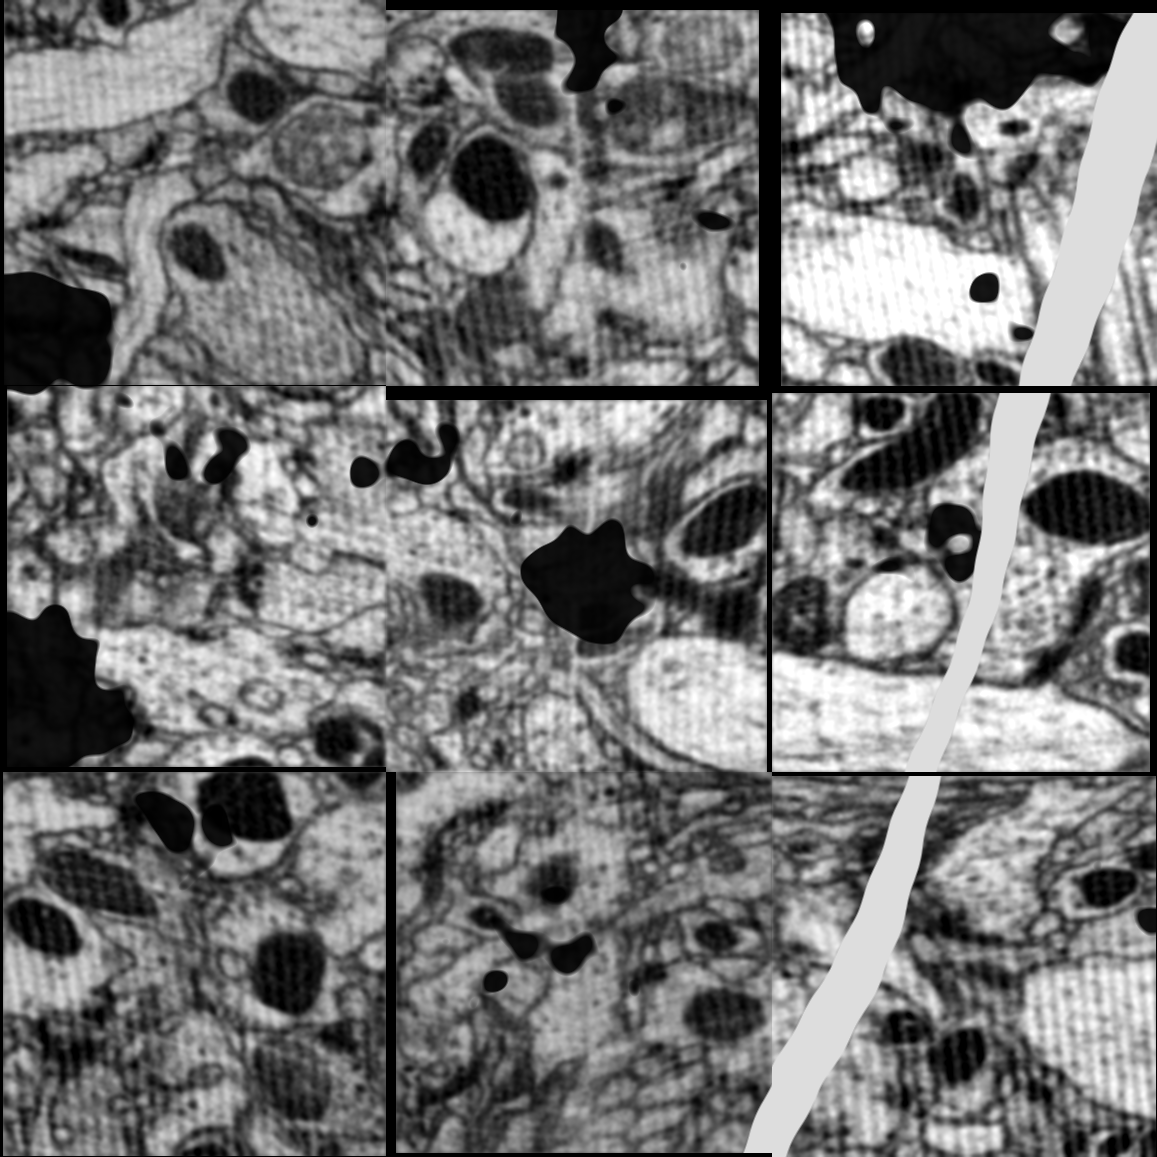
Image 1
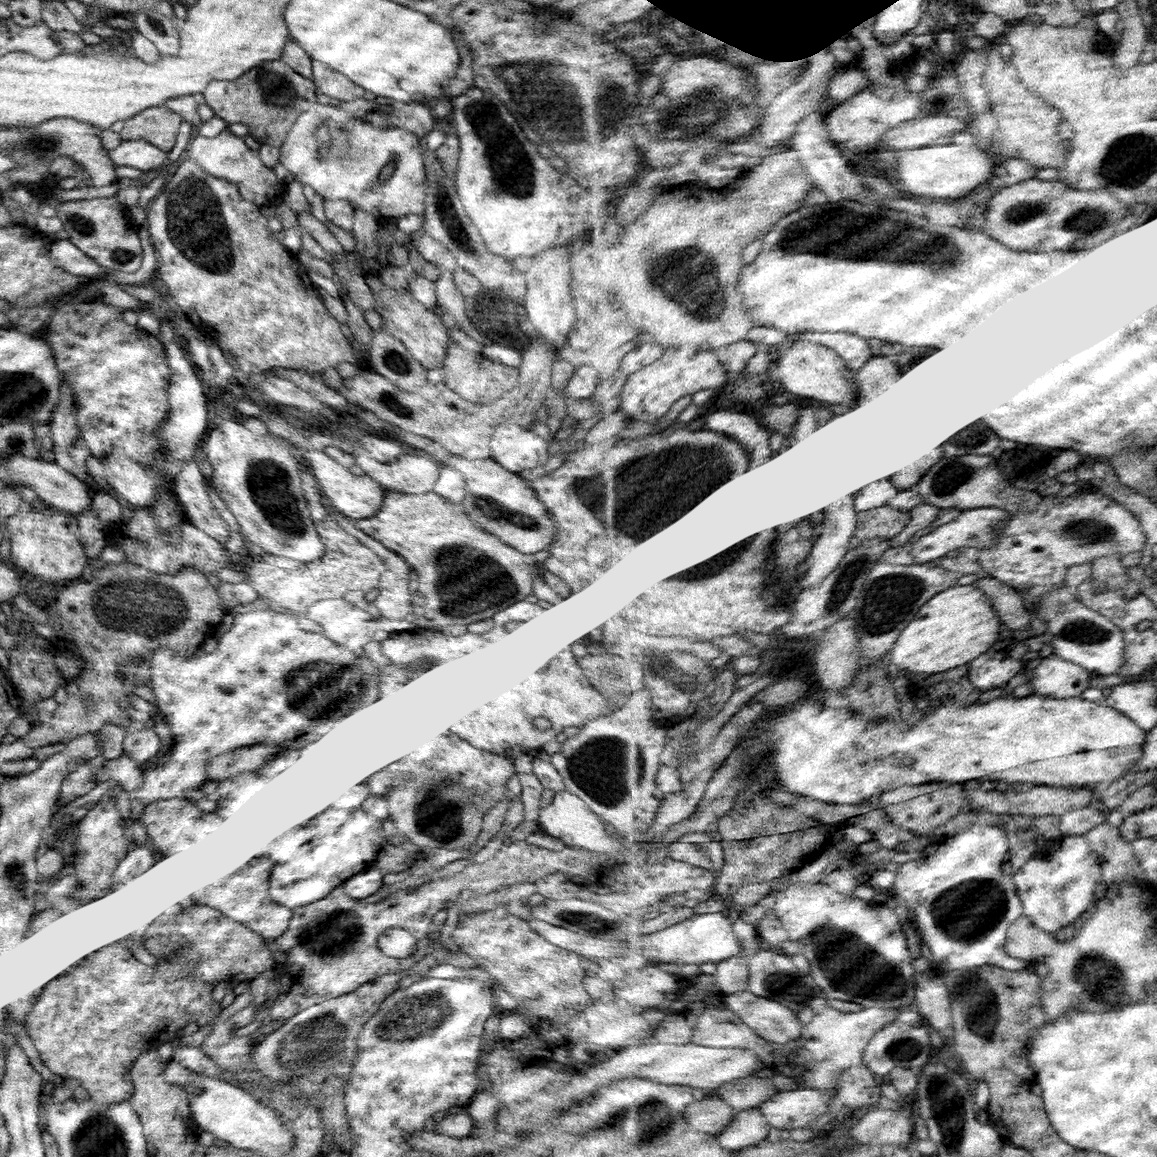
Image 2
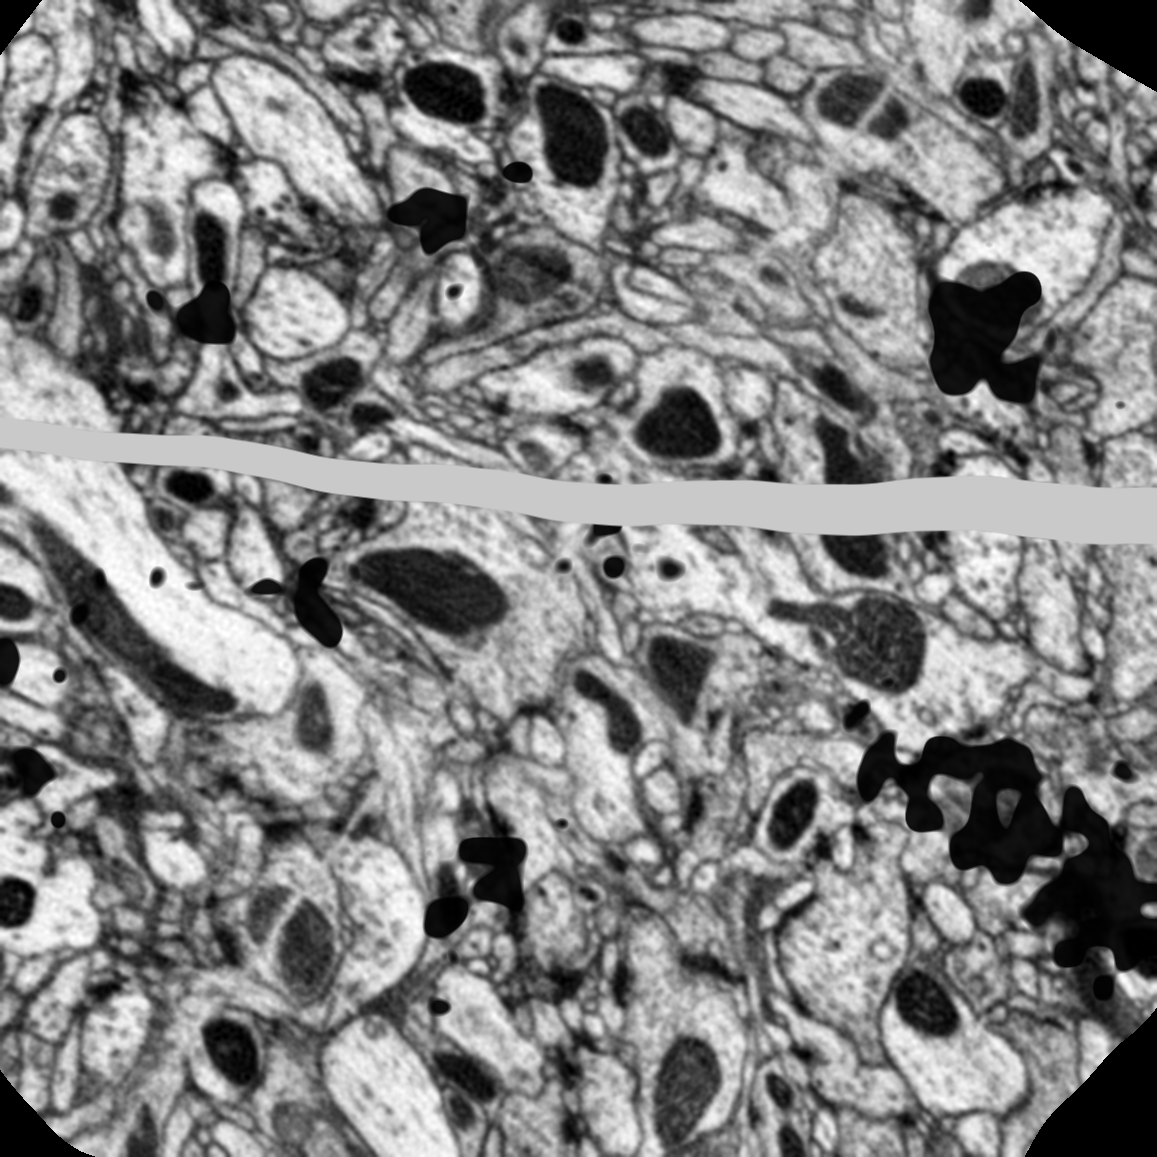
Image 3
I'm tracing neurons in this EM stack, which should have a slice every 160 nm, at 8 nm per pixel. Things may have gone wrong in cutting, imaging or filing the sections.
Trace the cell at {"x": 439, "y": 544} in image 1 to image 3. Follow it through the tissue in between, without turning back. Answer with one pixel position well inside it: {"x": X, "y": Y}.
{"x": 699, "y": 681}

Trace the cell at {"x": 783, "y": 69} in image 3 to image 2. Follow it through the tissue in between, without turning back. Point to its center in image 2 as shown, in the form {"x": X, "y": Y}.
{"x": 710, "y": 1116}

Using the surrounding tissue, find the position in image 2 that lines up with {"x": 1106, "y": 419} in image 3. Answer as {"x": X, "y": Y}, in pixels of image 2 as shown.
{"x": 239, "y": 1009}

